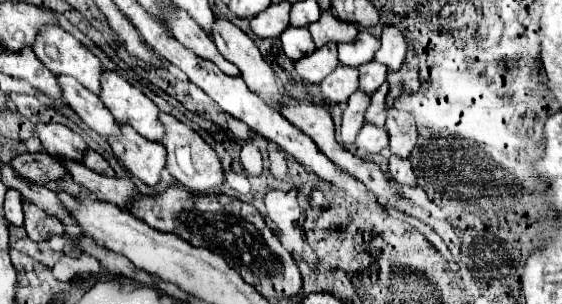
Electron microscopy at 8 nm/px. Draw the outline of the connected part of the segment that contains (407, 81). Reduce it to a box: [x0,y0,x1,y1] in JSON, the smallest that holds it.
[387,48,419,106]

